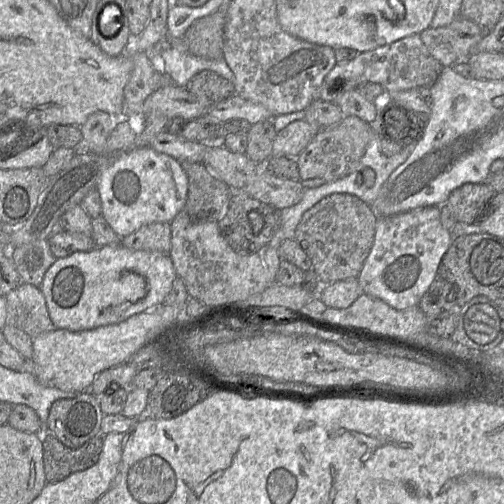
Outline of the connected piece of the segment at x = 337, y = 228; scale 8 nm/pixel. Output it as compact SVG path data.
M335 193L323 198L303 214L294 239L307 252L322 284L358 278L373 245L377 219L373 207L363 200L351 194Z

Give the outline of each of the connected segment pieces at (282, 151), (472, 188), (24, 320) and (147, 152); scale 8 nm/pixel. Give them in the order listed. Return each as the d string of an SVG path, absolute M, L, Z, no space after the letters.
M305 119L290 123L277 132L271 157L286 156L296 158L319 130Z
M486 182L466 183L453 190L445 204L458 222L478 224L482 210L491 203L495 194L495 190Z
M21 283L9 292L5 299L6 324L18 328L31 338L56 329L49 317L45 298L39 287Z
M148 146L113 154L96 190L101 198L102 216L115 233L124 238L146 224L170 223L184 209L188 186L181 162Z

